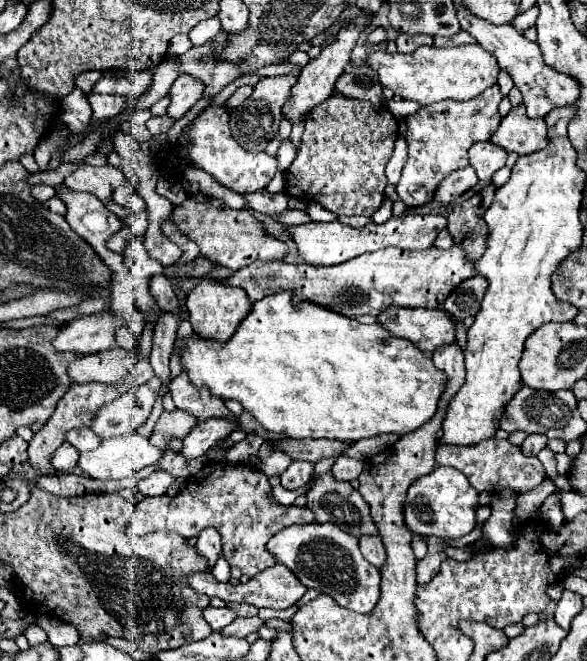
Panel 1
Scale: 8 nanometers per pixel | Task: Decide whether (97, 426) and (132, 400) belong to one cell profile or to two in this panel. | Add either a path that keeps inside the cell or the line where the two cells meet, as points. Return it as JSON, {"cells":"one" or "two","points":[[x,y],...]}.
{"cells":"one","points":[[113,410]]}

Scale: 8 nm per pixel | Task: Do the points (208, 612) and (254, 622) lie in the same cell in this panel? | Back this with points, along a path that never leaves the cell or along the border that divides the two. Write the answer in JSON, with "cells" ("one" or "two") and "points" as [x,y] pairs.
{"cells":"two","points":[[220,632],[222,628],[229,626],[236,618],[238,618]]}

